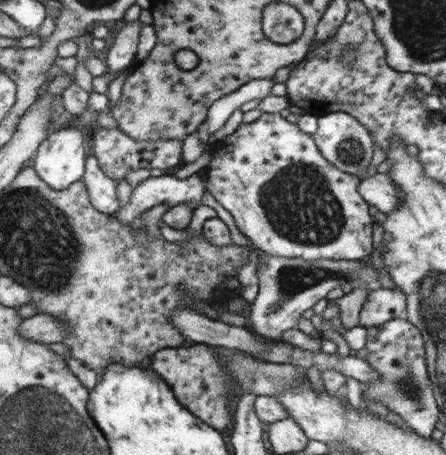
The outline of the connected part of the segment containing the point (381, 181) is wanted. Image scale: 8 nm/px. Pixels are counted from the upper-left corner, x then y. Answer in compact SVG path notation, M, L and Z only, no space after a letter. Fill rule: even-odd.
M377 172L366 179L362 177L358 190L369 205L376 206L378 211L387 216L396 211L403 201L403 192L395 187L391 176L387 173Z

